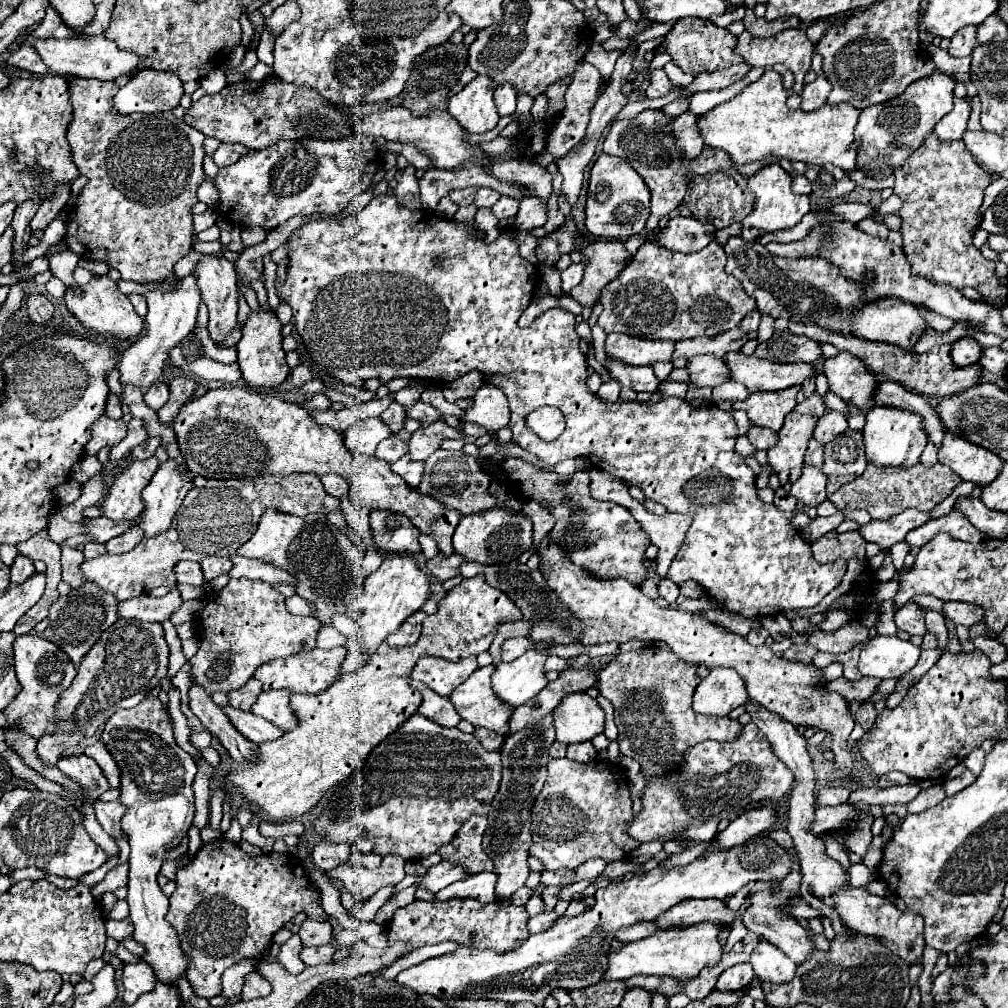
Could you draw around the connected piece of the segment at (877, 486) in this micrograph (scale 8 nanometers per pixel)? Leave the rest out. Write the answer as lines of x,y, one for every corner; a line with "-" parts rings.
918,463
912,469
904,469
904,473
900,473
900,469
876,469
874,465
868,465
858,479
846,483
828,499
834,503
838,511
866,509
872,515
872,519
886,521
910,507
930,513
938,503
942,503
954,491
956,485
960,485
960,477
956,477
956,473
952,473
952,469
948,469
942,463
934,465
932,469
924,469

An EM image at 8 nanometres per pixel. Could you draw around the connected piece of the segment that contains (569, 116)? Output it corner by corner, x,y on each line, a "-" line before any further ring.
582,61
574,75
572,75
572,85
568,87
568,93
566,93
566,109
564,113
560,115
560,121
556,121
556,125
552,125
552,133
548,137
548,145
546,145
546,151
554,157
554,159
560,159
564,157
574,145
578,145
586,133
586,127
588,127
588,117
590,117
590,111
598,99
598,87
600,87
600,73
594,65

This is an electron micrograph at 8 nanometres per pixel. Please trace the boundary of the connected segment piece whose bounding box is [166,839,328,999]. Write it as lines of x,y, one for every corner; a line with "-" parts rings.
218,839
202,845
192,863
180,863
166,921
178,931
182,949
192,959
186,977
194,993
210,999
222,993
220,977
228,967
246,957
264,957
272,935
300,911
314,921
328,921
320,905
320,891
310,889
304,863
296,855
264,853
250,857
236,843

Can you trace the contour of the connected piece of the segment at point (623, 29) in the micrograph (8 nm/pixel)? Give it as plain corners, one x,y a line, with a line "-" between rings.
626,19
620,23
620,29
616,29
616,35
618,37
628,37
628,35
634,35
634,33
640,33
650,21
648,19
642,19
642,21
632,21
632,19

